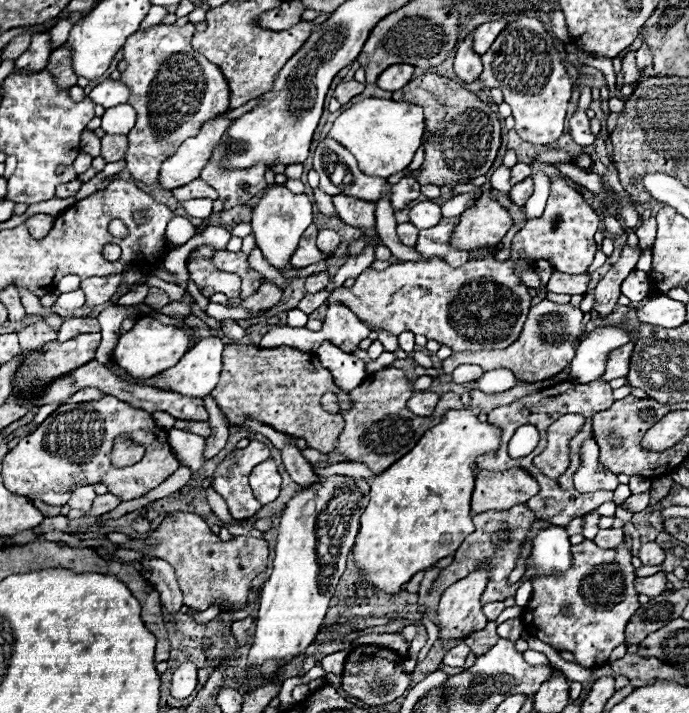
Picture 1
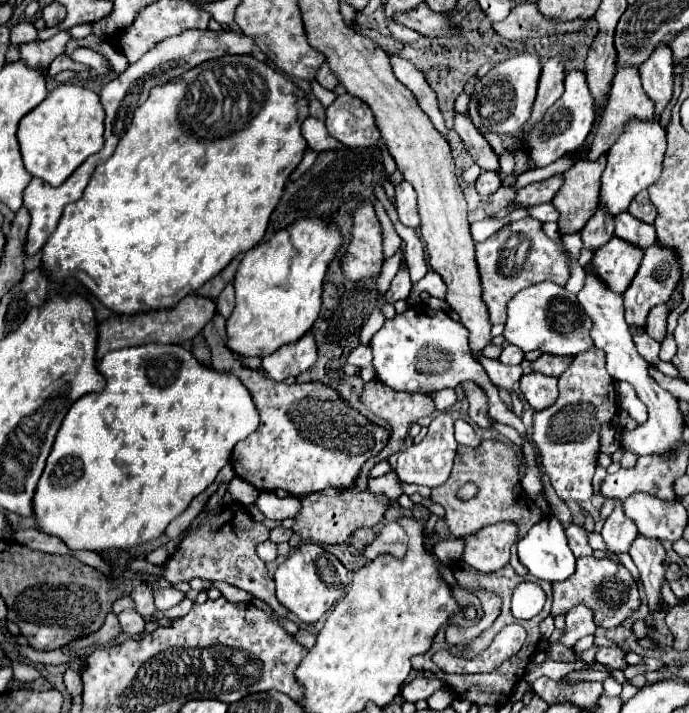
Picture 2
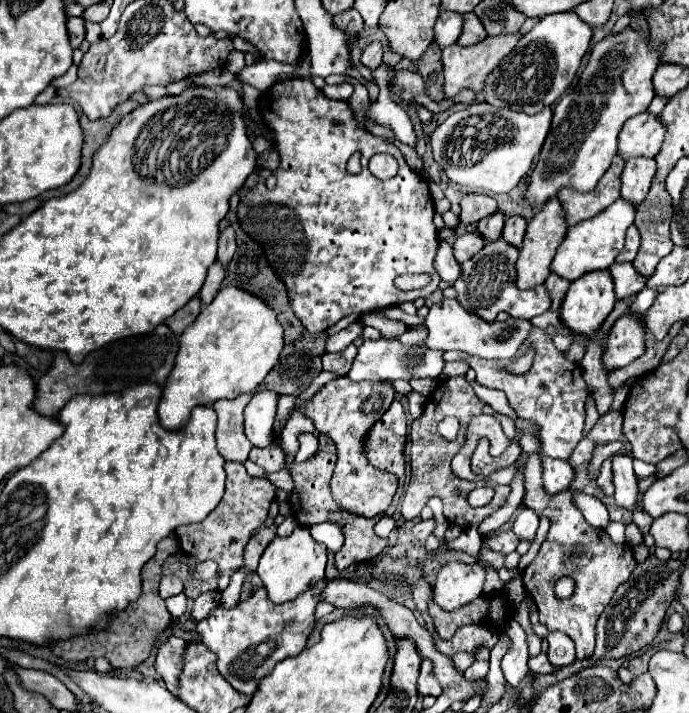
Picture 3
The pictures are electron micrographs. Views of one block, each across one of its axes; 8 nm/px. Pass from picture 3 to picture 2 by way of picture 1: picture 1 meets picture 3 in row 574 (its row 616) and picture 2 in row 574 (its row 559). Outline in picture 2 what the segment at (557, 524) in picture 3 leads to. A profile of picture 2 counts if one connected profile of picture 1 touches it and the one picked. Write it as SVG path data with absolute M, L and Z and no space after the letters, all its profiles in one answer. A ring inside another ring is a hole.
M594 556L578 558L576 560L576 572L568 580L564 580L560 584L552 584L552 588L554 588L552 616L566 614L572 606L584 602L588 608L592 608L594 620L602 628L618 626L624 618L632 616L632 612L638 610L638 606L640 606L638 586L634 582L632 574L620 562L614 562L610 558L602 558L602 560L596 560ZM588 562L598 562L598 564L588 572ZM582 572L586 572L584 578L582 578Z

